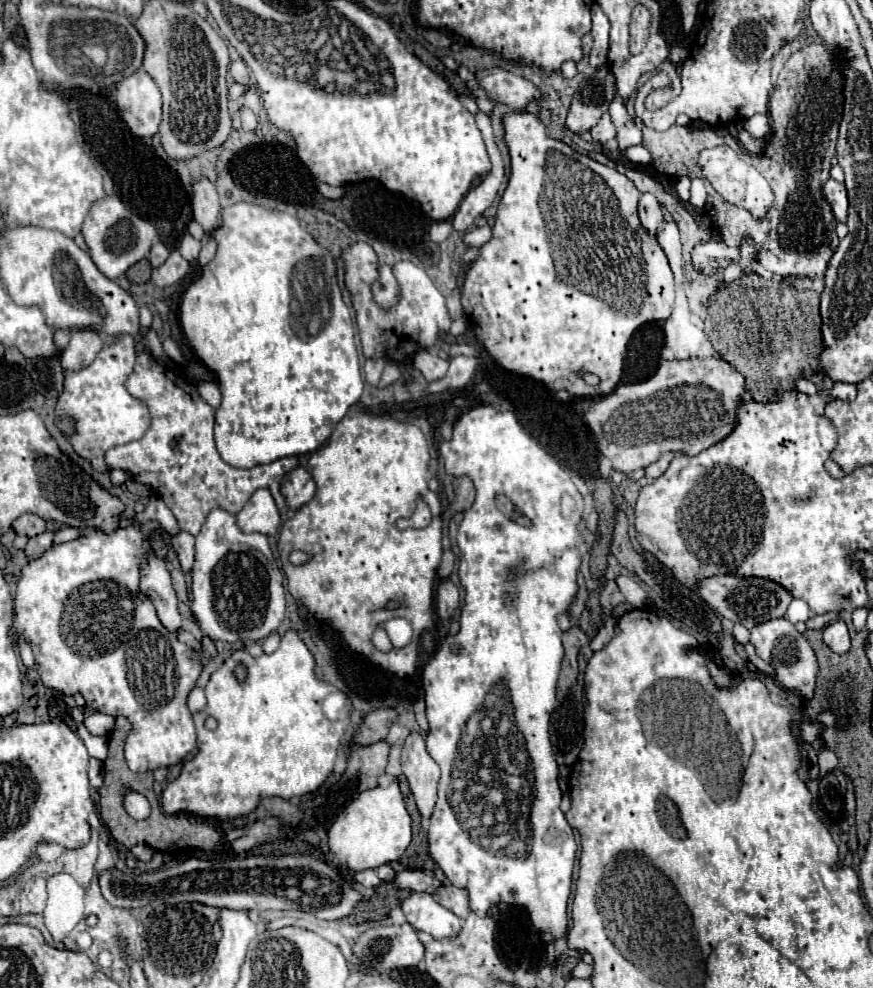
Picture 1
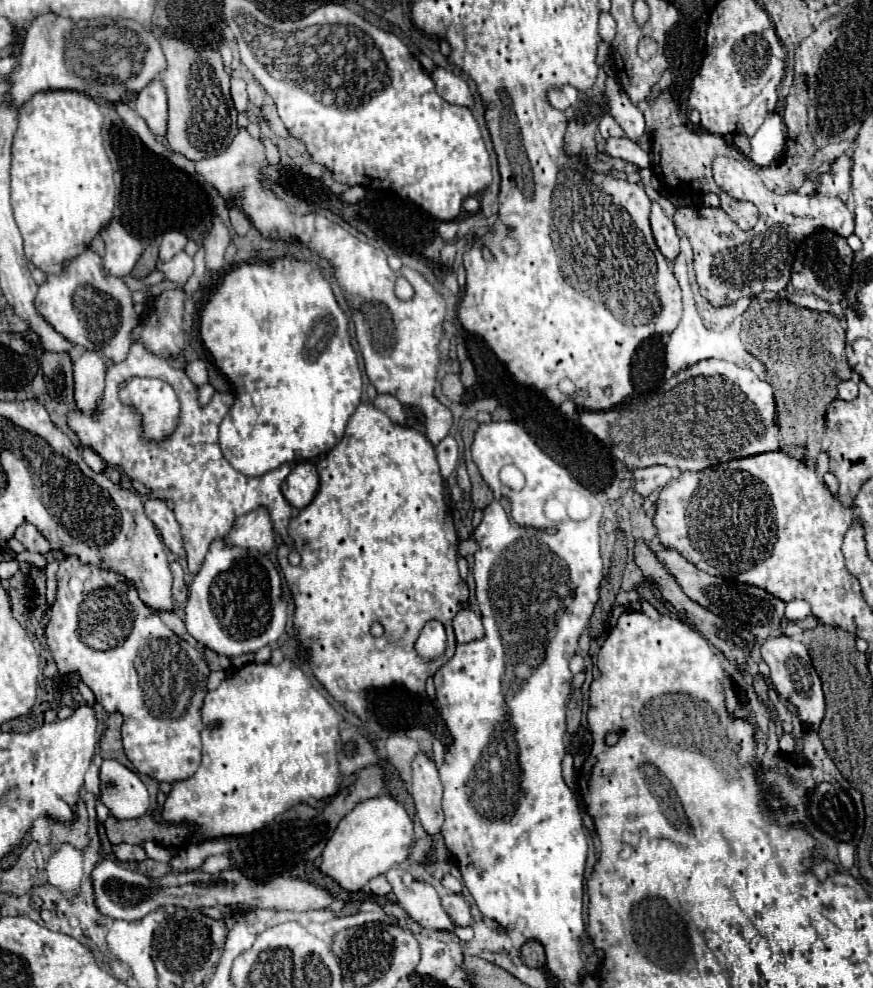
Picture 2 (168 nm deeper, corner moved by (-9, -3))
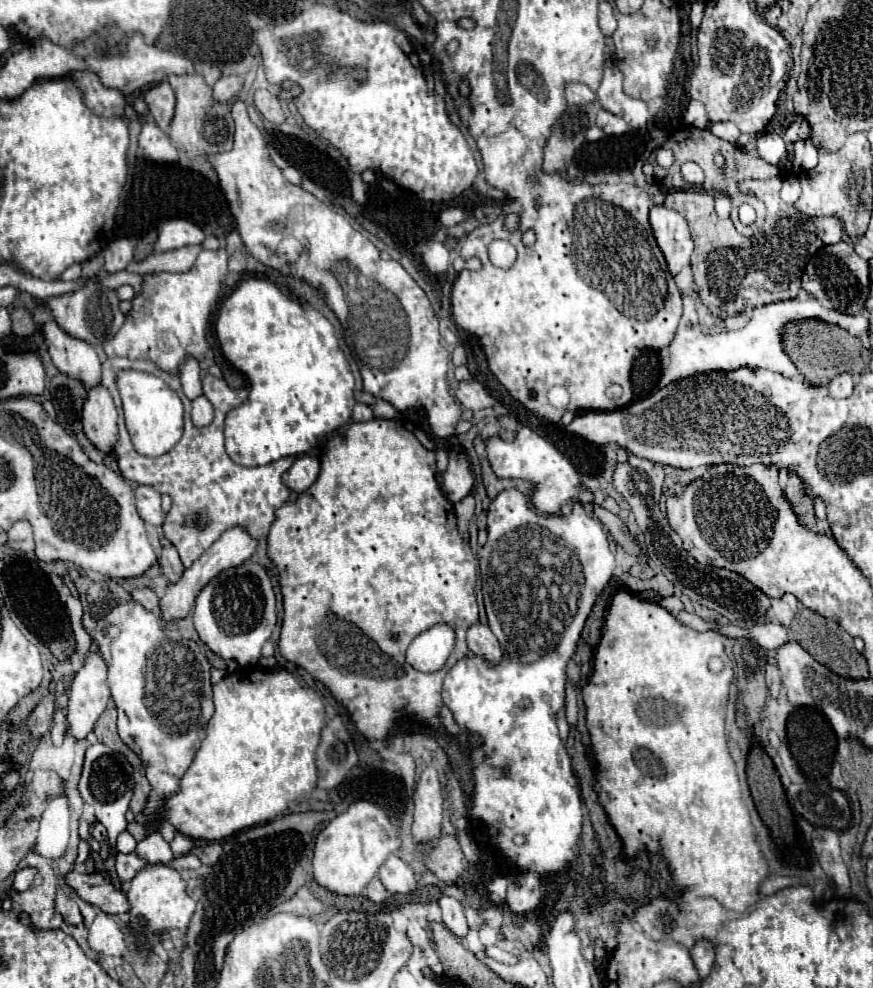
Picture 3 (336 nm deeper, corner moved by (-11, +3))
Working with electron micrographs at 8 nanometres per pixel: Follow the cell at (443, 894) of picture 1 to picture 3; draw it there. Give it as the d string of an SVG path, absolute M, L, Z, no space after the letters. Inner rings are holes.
M442 896L438 900L440 910L442 910L442 922L444 926L456 934L458 938L466 938L468 934L468 924L466 924L466 916L464 916L464 908L462 902L452 898L452 896Z

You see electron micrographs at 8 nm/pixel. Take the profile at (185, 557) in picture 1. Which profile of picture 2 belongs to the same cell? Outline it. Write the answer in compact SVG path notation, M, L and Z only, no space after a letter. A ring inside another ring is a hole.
M148 498L144 502L144 510L146 516L154 522L154 526L158 528L164 544L170 548L172 554L186 558L186 550L184 550L184 540L182 540L182 532L178 528L178 522L172 514L172 510L166 508L166 504L158 498Z

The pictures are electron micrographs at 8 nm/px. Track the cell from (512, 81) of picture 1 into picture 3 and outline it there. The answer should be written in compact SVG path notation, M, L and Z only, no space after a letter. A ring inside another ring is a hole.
M568 84L566 86L566 100L572 106L584 106L596 102L596 92L592 92L584 84Z

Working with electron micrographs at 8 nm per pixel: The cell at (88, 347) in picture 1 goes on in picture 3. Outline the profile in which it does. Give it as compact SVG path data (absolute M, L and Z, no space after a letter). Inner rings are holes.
M104 386L88 390L88 400L84 402L82 410L84 432L88 440L104 454L114 454L114 446L118 442L116 418L118 412L110 392Z

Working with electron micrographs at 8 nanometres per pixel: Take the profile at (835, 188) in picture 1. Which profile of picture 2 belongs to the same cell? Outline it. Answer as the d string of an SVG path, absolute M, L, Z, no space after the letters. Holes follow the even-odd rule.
M716 156L712 160L712 172L716 184L720 184L724 192L734 198L752 202L760 212L758 228L750 232L738 230L726 220L726 214L716 208L684 206L674 214L674 222L690 238L694 248L694 270L700 294L714 306L726 306L738 298L752 298L762 290L784 290L790 280L790 258L794 252L794 248L788 246L806 238L808 234L820 228L828 228L846 238L854 232L854 214L836 196L822 196L820 192L806 196L798 192L776 194L764 186L752 168L730 156Z

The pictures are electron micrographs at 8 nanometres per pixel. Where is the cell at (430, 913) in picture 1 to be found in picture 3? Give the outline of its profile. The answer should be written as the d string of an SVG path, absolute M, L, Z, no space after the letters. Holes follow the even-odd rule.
M394 854L384 862L384 866L380 866L378 878L382 880L384 888L390 890L392 894L396 894L396 892L408 894L408 892L416 890L416 876L414 876L412 868Z

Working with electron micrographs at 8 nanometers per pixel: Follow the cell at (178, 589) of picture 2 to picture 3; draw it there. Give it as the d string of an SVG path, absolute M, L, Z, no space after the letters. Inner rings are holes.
M164 546L160 550L158 562L160 562L160 568L162 568L164 576L168 578L168 582L176 582L182 576L182 572L184 572L184 566L182 566L180 556L178 556L174 546Z

